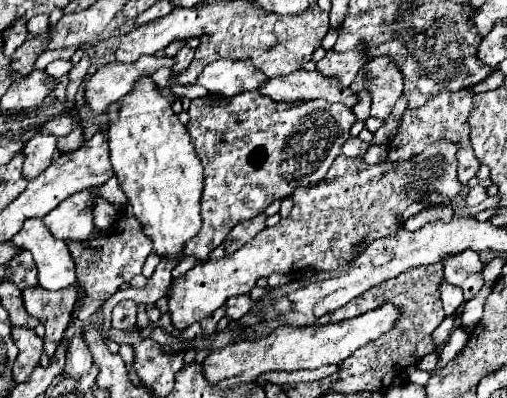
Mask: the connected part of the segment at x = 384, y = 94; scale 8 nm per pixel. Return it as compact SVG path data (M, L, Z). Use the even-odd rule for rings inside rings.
M378 57L364 65L358 73L358 77L349 86L355 93L357 83L364 83L362 89L368 89L372 95L372 111L370 115L374 119L386 121L394 103L402 95L402 75L400 71L384 57Z

